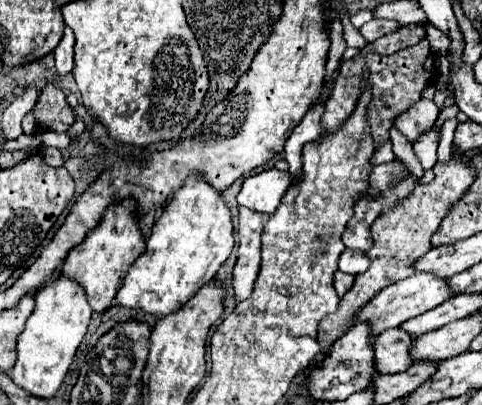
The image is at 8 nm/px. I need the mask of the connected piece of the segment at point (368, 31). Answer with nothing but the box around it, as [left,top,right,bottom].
[359,19,399,43]

